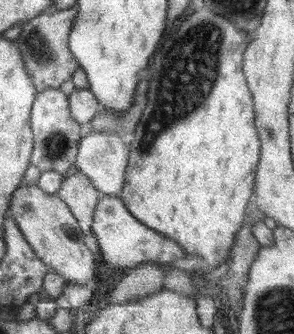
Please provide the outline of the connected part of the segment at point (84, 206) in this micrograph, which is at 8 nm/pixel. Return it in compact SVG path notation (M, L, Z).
M82 171L65 176L57 195L76 217L84 235L91 235L94 211L101 195L91 180Z

